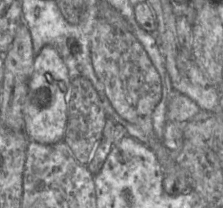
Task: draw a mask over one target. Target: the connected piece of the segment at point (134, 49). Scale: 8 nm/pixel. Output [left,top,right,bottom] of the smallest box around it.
[90,17,180,172]

